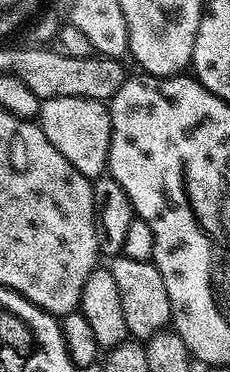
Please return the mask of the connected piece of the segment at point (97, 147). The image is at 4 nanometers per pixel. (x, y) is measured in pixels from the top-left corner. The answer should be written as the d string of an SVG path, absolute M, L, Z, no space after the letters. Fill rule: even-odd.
M86 97L45 99L40 104L38 122L42 133L46 133L46 141L50 141L78 173L95 181L107 172L112 140L112 113L107 102Z

